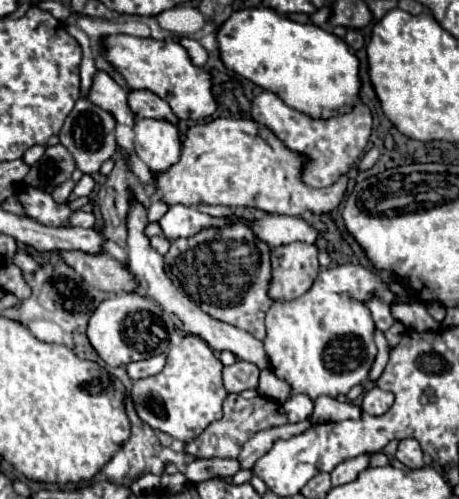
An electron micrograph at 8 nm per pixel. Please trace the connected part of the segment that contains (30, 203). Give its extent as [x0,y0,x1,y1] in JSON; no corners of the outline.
[19,188,69,226]

